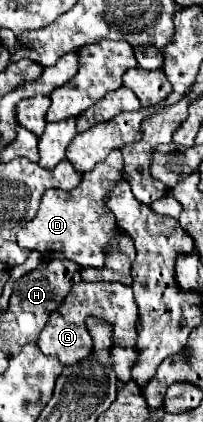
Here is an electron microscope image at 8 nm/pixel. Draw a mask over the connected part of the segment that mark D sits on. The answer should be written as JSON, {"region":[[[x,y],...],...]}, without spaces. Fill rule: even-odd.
{"region":[[[116,148],[104,162],[96,164],[88,174],[84,174],[82,182],[74,190],[46,190],[40,200],[38,214],[18,232],[20,246],[42,252],[44,260],[48,260],[50,256],[68,258],[82,268],[104,268],[110,240],[126,234],[116,224],[116,218],[106,204],[106,198],[114,190],[116,182],[126,180],[123,167],[121,151]]]}

